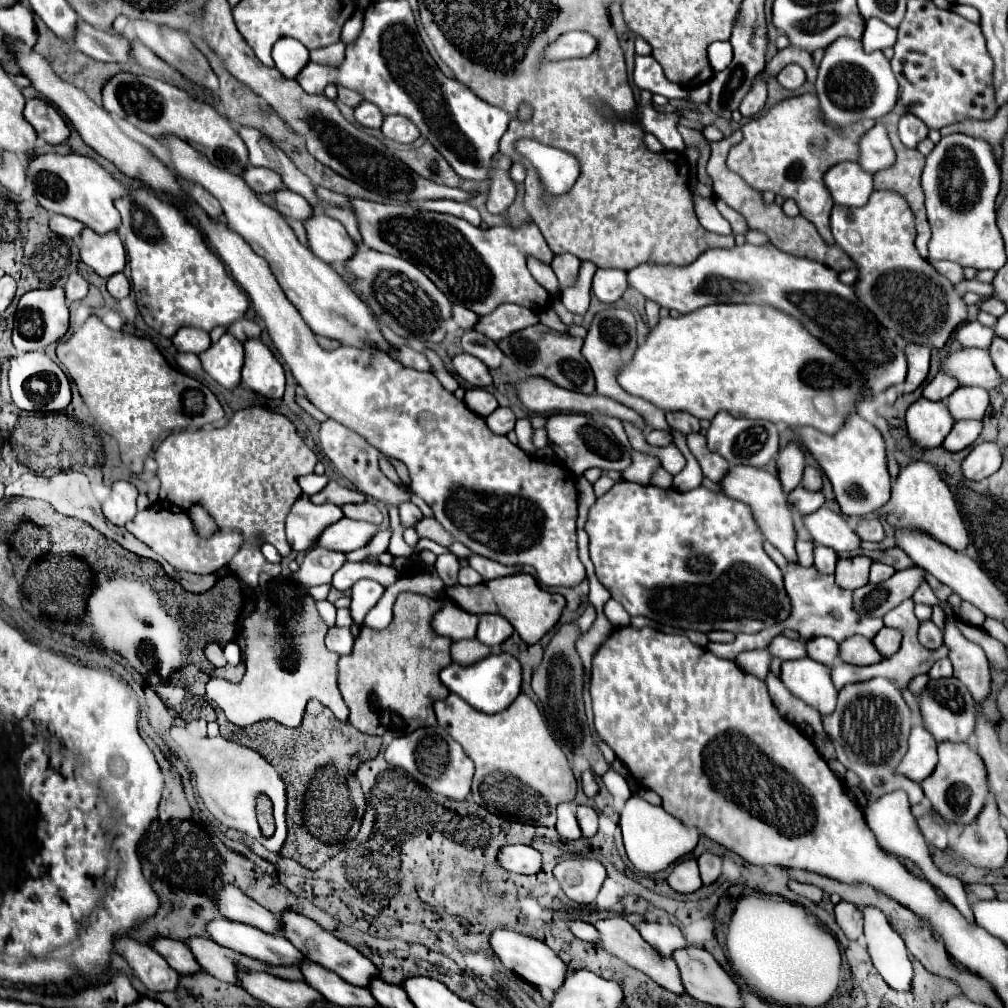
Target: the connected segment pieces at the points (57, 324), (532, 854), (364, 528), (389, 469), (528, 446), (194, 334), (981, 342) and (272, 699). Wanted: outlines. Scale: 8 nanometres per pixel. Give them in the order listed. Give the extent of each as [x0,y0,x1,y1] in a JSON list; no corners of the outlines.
[[13,286,69,352],[497,844,541,874],[317,518,377,552],[379,456,401,484],[515,418,535,454],[173,328,211,354],[955,322,993,348],[206,574,349,728]]

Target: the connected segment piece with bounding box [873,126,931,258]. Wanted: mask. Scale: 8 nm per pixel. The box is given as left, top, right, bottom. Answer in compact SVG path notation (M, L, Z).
M889 126L889 140L891 140L891 144L893 144L893 150L895 150L895 162L889 166L889 168L883 168L883 170L879 170L879 172L875 172L873 174L873 184L875 184L875 190L893 190L893 192L897 192L897 194L901 194L907 202L909 202L909 206L911 206L911 210L913 210L913 214L915 214L915 224L917 224L917 250L919 250L919 254L923 256L923 258L929 258L929 254L927 254L927 244L929 244L929 238L931 238L931 230L929 230L929 222L927 222L927 214L925 214L925 206L923 206L923 190L921 190L921 184L919 184L919 178L921 178L921 170L923 170L923 166L925 166L925 156L919 152L919 150L909 150L909 148L905 148L903 144L901 144L901 140L899 140L899 136L897 136L897 130L895 130L895 126Z

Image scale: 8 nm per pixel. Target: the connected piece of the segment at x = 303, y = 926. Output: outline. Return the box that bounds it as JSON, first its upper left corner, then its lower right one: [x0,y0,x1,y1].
[283,912,379,988]

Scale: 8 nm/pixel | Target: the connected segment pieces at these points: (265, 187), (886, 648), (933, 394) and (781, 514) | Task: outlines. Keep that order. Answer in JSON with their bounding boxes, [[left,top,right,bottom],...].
[[245,166,285,194],[873,628,901,658],[923,374,957,402],[721,466,795,562]]

